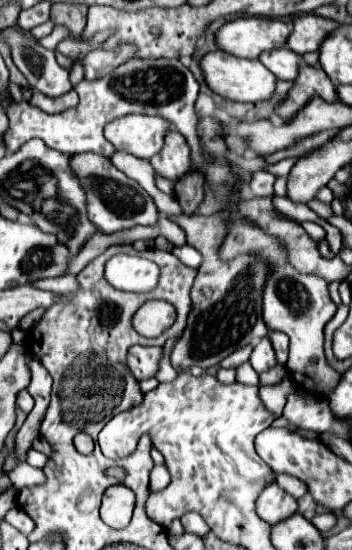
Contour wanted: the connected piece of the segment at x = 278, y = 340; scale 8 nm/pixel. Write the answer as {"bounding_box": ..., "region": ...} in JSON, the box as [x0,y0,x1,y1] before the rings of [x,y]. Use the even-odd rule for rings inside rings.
{"bounding_box":[268,331,288,365],"region":[[[272,331],[268,337],[270,337],[272,347],[274,347],[274,351],[276,351],[278,363],[286,365],[286,361],[288,361],[288,337],[286,337],[284,333],[280,333],[280,331]]]}

